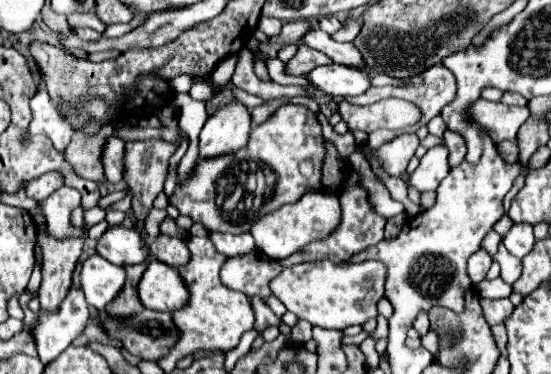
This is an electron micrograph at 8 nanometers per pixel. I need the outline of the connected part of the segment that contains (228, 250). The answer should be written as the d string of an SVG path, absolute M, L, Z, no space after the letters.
M212 232L210 240L218 248L218 252L222 252L226 256L244 256L246 252L254 252L254 248L256 248L250 232L246 232L246 234Z

